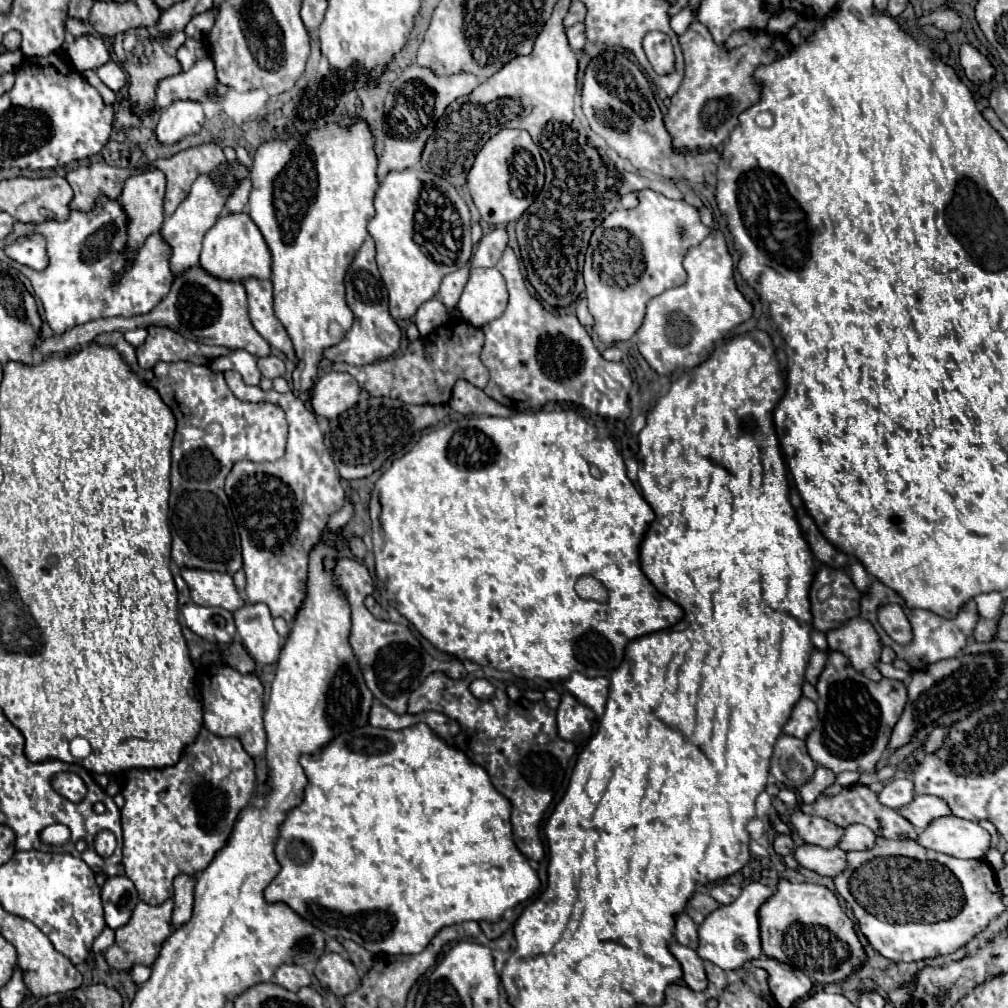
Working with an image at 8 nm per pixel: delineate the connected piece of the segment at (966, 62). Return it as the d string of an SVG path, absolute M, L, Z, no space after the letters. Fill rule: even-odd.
M964 44L960 48L960 64L962 64L966 76L974 84L982 84L982 82L986 82L986 80L990 80L994 76L992 64L970 44Z

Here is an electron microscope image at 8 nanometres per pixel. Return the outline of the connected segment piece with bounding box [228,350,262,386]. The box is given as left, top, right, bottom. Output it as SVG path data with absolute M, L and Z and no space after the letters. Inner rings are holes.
M232 350L230 354L228 354L228 358L230 358L230 362L234 364L234 370L236 372L240 372L240 376L242 376L242 380L246 382L246 384L252 384L252 386L256 386L258 382L260 382L260 370L258 370L258 366L256 366L256 356L252 356L250 352L246 352L246 350Z

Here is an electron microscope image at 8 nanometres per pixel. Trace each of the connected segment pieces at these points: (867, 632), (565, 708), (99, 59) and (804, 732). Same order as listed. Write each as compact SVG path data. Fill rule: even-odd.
M862 616L850 618L846 624L830 630L826 636L830 650L840 650L842 654L848 654L856 670L864 670L864 674L868 674L868 678L872 680L882 678L874 666L880 660L882 644L880 636L868 620L864 620Z
M564 694L556 712L556 720L560 738L570 742L584 742L592 732L594 712L588 710L588 706L576 702L572 694Z
M80 36L72 44L64 44L62 50L68 54L74 70L96 70L110 60L110 48L102 38Z
M802 696L796 702L794 710L792 710L792 716L786 722L786 726L784 726L784 732L790 734L790 736L796 736L796 738L802 738L804 740L812 732L812 728L816 724L816 718L818 718L816 704L810 698Z

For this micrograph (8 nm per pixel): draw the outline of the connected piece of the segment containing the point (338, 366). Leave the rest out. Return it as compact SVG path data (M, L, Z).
M462 318L448 320L426 340L410 342L408 350L402 356L380 360L368 366L352 366L346 362L334 362L332 370L348 372L358 380L370 396L390 396L400 398L402 402L412 404L444 404L450 400L452 386L458 378L472 382L478 388L484 388L488 382L488 368L480 362L480 348L484 344L484 334L480 328L470 326Z

